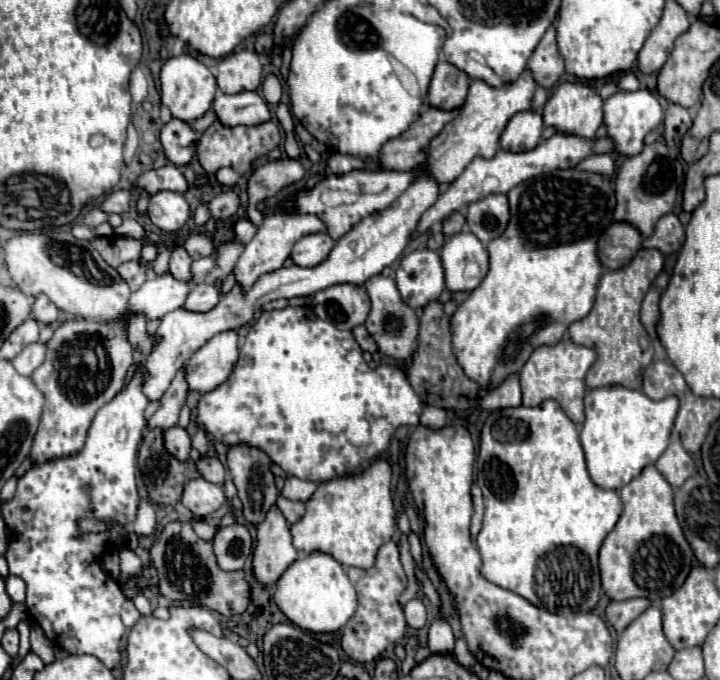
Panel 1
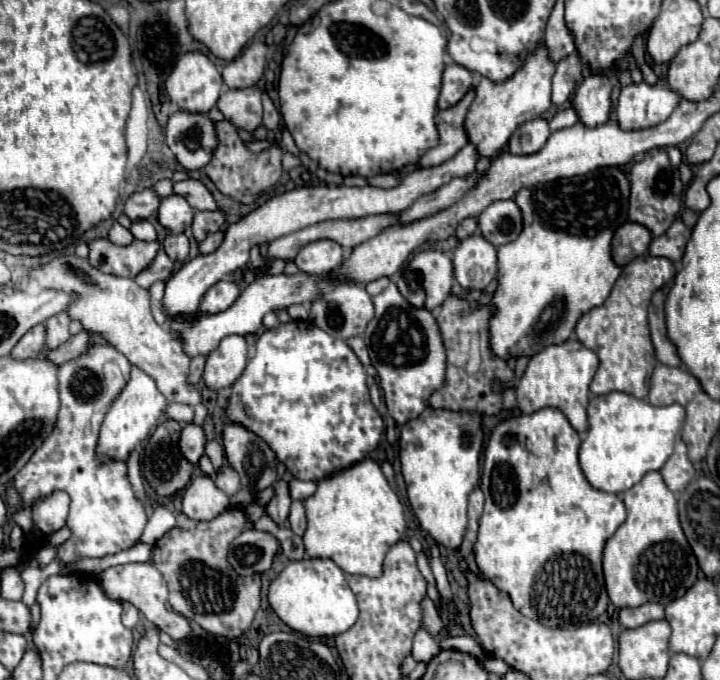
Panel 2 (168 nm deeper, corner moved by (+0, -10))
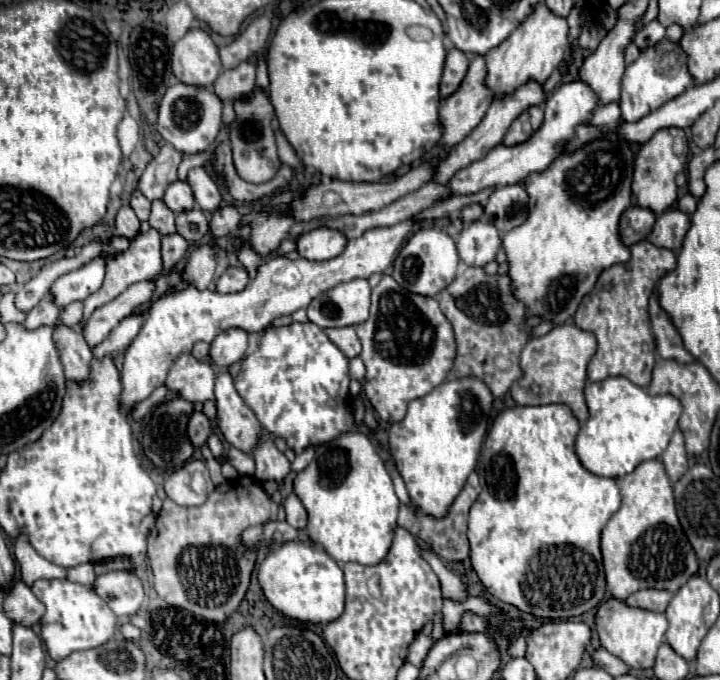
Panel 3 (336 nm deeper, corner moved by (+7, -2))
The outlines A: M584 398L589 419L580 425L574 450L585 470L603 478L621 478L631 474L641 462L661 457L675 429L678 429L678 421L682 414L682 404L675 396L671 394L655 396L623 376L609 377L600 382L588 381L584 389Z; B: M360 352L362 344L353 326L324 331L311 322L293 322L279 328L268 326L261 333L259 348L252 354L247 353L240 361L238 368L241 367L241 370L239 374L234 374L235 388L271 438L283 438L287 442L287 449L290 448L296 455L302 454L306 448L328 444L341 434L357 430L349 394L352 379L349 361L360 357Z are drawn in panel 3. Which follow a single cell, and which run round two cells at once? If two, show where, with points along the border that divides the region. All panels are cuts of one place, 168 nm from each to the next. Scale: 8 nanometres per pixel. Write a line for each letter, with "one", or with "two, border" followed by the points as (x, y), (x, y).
A: one
B: two, border (324, 331), (336, 345), (350, 358)

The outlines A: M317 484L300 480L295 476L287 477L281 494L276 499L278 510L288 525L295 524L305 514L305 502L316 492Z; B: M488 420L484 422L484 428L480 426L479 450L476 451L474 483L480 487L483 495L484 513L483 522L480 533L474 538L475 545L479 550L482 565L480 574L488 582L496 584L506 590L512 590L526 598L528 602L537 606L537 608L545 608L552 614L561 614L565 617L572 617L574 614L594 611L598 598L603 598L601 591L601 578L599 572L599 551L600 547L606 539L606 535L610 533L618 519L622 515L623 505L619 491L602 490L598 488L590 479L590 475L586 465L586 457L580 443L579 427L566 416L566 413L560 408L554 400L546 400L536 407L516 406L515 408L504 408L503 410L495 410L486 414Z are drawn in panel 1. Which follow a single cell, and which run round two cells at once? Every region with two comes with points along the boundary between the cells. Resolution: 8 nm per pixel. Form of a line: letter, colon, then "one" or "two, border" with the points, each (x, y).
A: two, border (280, 495), (292, 499), (304, 503)
B: one

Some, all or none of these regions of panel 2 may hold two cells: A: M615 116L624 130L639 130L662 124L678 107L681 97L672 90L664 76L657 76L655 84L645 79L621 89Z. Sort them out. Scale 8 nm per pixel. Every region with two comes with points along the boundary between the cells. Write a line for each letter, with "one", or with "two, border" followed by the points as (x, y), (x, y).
A: one

